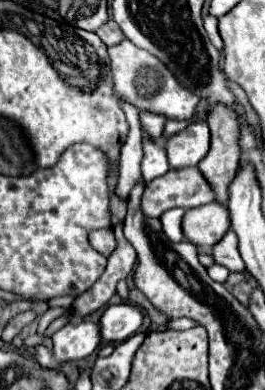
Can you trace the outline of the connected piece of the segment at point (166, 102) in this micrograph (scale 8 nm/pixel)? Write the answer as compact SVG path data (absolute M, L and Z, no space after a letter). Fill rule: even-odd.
M123 39L119 45L113 45L107 49L109 59L111 59L111 75L113 75L113 89L115 95L121 101L131 103L139 111L149 111L149 113L159 113L167 119L191 119L195 113L195 107L199 103L199 97L179 85L175 81L175 75L151 53L135 47L131 41Z

